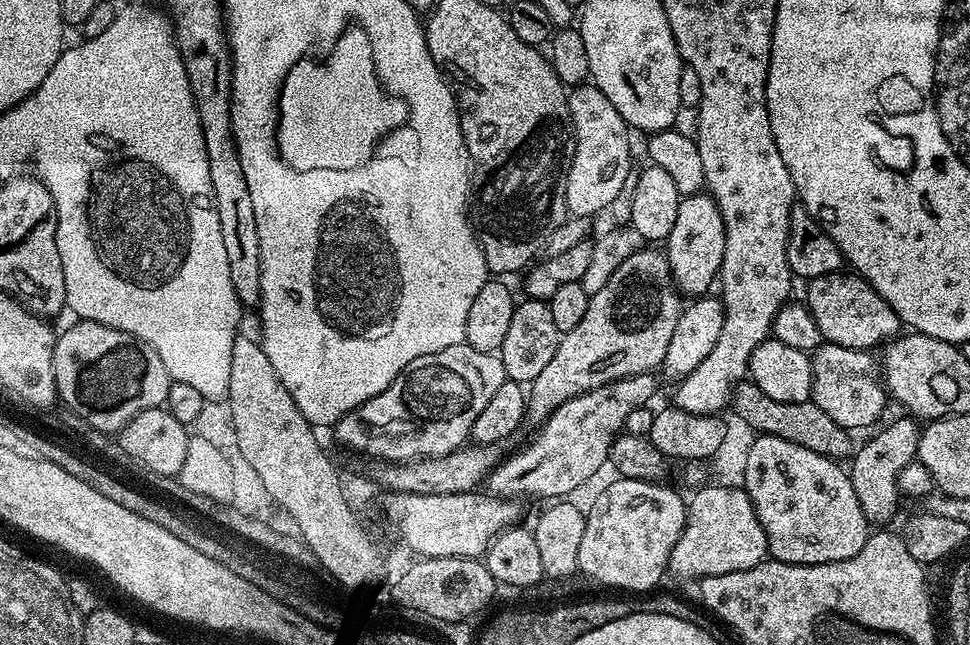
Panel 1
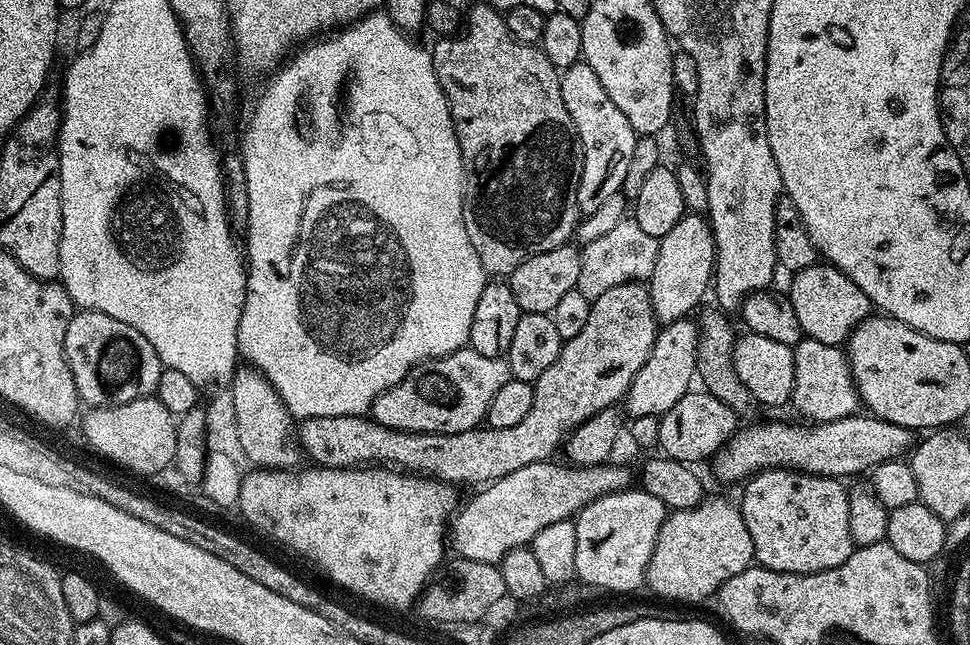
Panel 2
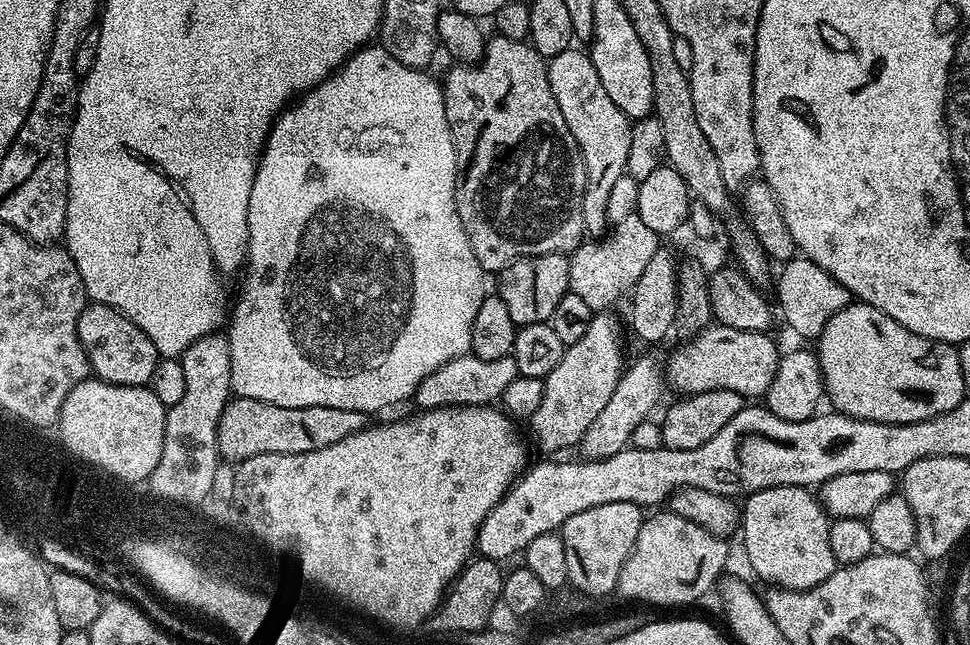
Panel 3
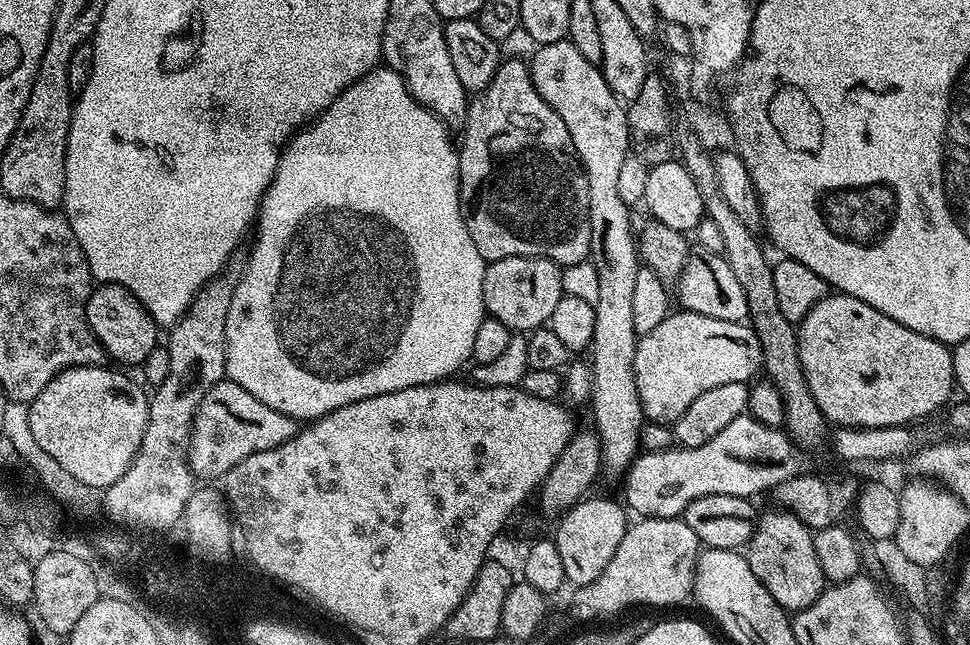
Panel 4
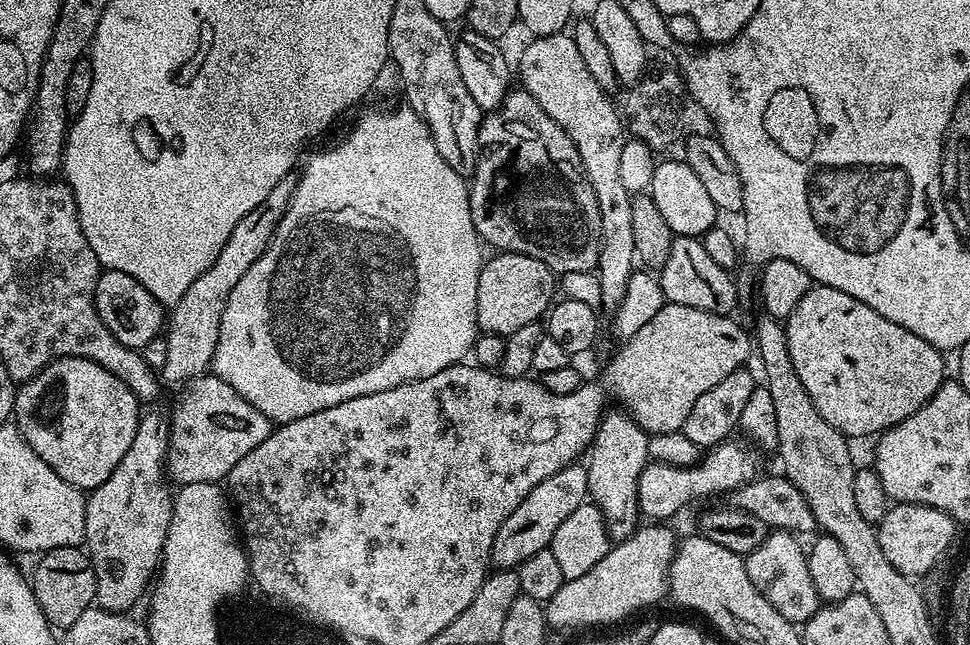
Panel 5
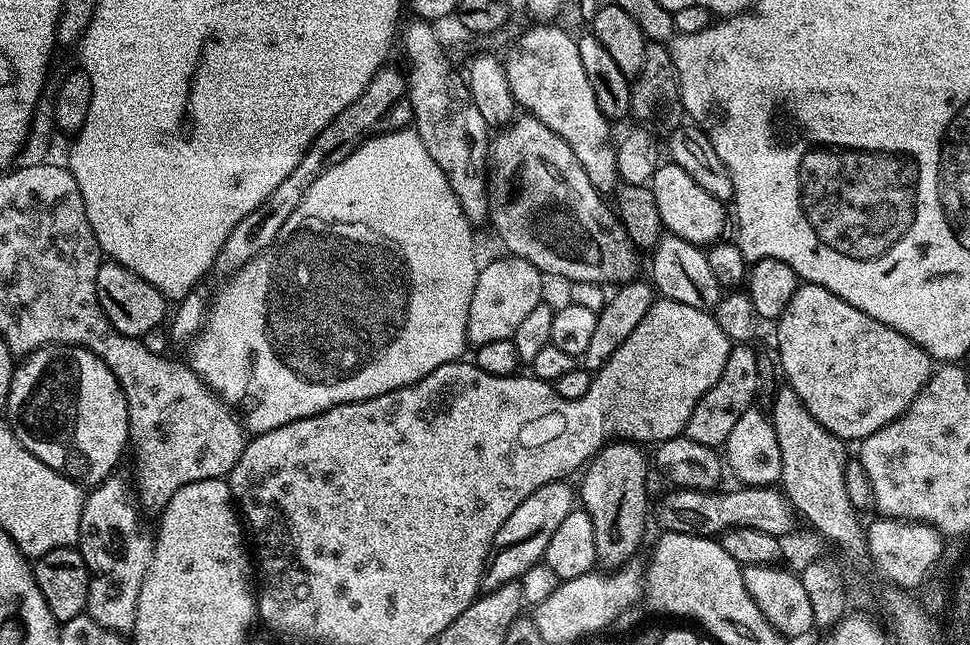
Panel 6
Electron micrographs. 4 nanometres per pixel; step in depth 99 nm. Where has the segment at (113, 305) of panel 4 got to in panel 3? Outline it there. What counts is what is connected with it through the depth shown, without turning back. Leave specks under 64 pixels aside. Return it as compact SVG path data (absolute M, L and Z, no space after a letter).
M92 302L82 310L76 329L95 379L122 386L144 386L151 381L158 353L154 342L150 342L130 318L110 306Z

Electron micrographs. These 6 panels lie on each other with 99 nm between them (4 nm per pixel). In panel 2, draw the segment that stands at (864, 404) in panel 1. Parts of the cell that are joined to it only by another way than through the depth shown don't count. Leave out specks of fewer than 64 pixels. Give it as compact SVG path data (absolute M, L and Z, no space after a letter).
M802 338L792 345L794 354L794 386L792 387L791 407L801 412L808 422L825 424L838 418L855 416L861 411L860 395L852 381L852 371L843 347L817 340Z

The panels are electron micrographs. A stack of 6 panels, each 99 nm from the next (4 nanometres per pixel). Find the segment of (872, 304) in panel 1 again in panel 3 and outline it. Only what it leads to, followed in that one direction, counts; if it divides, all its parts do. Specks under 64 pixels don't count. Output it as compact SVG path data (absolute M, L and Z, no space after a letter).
M795 255L790 260L783 261L780 277L776 280L776 300L778 312L784 315L784 320L797 332L800 336L812 336L818 338L822 334L822 330L826 326L826 322L830 322L830 318L834 318L834 314L838 314L838 310L842 310L850 303L850 297L846 286L842 286L842 282L838 282L826 270L822 270L822 266L818 266L813 260L807 260L802 255Z

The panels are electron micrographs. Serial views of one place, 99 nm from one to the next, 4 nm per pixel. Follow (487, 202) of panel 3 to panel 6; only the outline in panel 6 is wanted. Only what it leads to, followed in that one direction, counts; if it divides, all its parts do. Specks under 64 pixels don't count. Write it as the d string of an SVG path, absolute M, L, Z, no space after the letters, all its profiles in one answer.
M527 114L516 119L499 133L490 144L490 222L496 226L507 251L518 258L526 258L539 272L549 277L561 276L565 282L596 283L619 286L637 279L638 249L626 234L613 205L586 178L586 170L574 158L574 150L538 118Z

